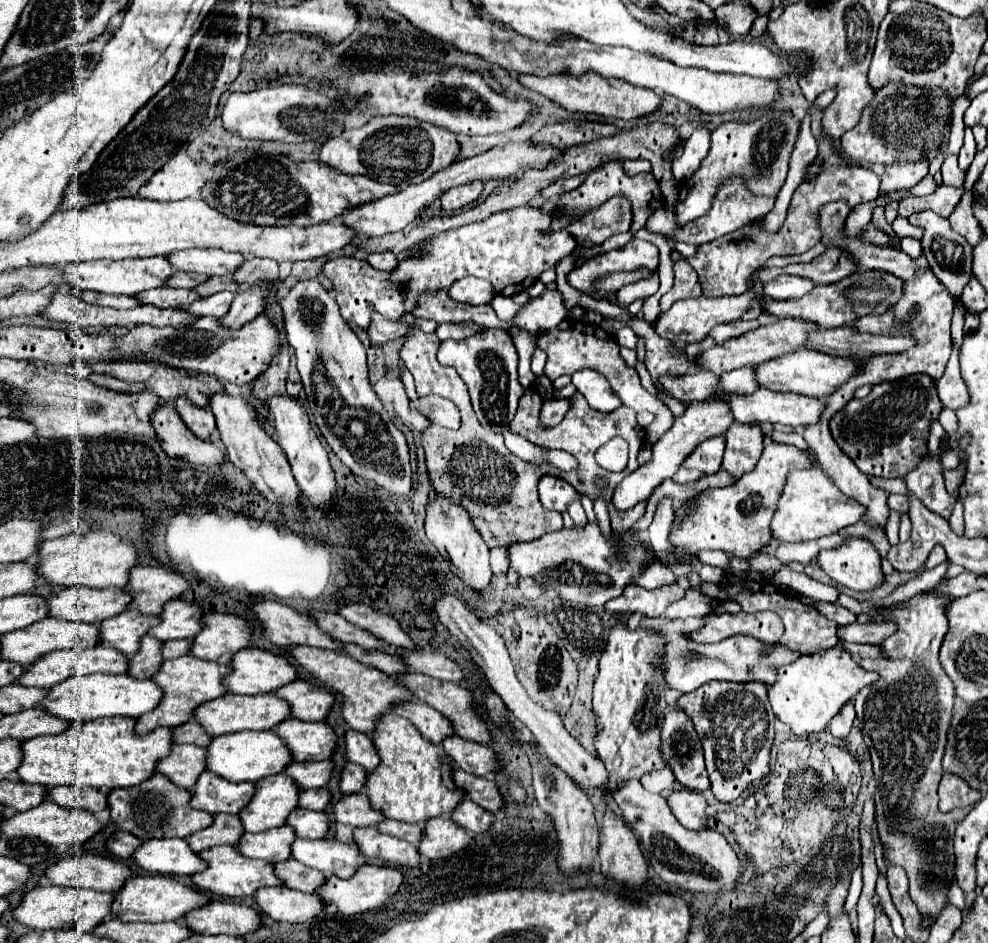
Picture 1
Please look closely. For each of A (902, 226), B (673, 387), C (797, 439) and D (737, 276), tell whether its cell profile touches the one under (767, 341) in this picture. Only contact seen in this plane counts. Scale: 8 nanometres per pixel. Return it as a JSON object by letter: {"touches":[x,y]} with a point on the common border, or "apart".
{"A":"apart","B":{"touches":[710,372]},"C":"apart","D":"apart"}

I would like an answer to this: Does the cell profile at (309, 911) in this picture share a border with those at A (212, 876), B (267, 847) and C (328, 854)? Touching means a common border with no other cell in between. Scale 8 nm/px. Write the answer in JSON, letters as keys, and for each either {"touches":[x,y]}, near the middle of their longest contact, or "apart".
{"A":{"touches":[267,886]},"B":"apart","C":"apart"}

